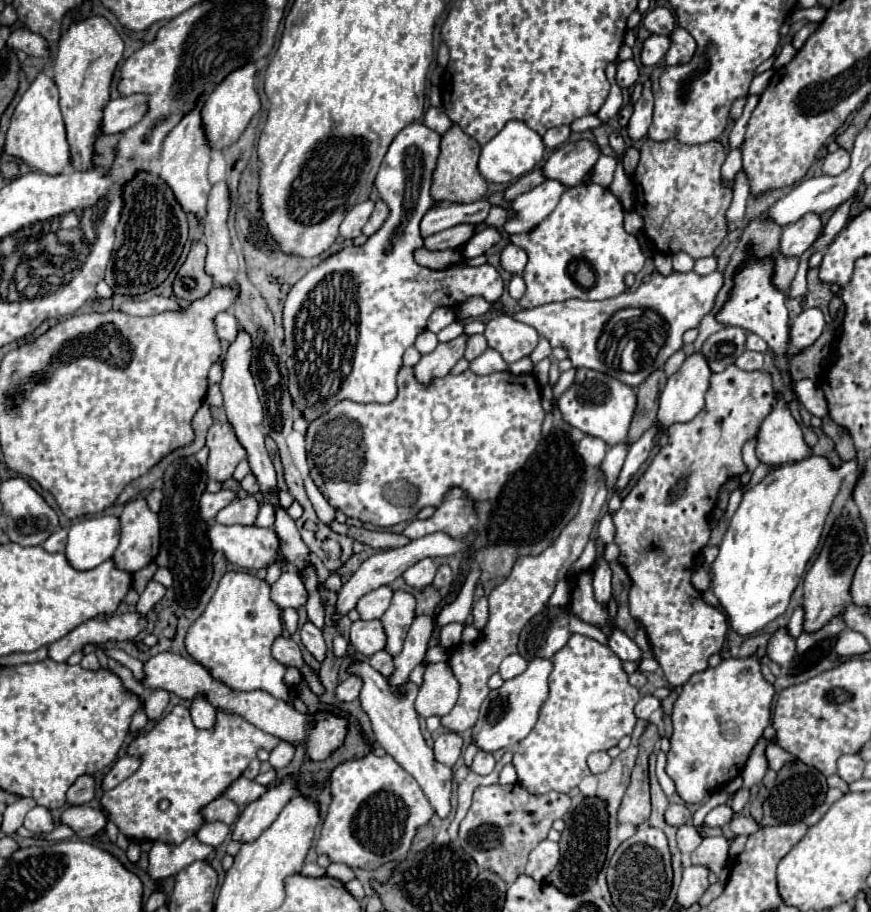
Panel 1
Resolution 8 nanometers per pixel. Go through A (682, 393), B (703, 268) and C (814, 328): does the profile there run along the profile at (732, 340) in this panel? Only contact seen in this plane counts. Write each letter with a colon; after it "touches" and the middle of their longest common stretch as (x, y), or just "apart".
A: touches (707, 361)
B: apart
C: apart

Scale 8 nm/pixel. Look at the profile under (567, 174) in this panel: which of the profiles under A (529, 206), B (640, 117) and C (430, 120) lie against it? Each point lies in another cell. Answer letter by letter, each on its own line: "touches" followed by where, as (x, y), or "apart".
A: touches (558, 180)
B: apart
C: apart

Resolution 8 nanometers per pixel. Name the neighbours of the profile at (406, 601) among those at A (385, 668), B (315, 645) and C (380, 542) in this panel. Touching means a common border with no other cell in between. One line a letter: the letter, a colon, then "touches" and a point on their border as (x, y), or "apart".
A: touches (388, 652)
B: apart
C: apart

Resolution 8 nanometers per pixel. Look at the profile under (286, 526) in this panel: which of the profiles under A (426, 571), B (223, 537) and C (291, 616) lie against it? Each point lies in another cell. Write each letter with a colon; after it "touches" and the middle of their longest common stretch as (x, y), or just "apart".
A: apart
B: touches (279, 542)
C: apart

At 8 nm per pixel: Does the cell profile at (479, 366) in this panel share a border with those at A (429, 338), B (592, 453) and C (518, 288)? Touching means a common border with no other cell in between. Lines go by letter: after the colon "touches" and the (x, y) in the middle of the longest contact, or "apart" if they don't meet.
A: apart
B: apart
C: apart

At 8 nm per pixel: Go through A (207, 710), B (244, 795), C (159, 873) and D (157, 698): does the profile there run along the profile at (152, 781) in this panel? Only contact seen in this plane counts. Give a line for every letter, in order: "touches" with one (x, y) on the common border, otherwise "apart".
A: touches (202, 728)
B: touches (231, 783)
C: touches (174, 842)
D: touches (162, 715)

